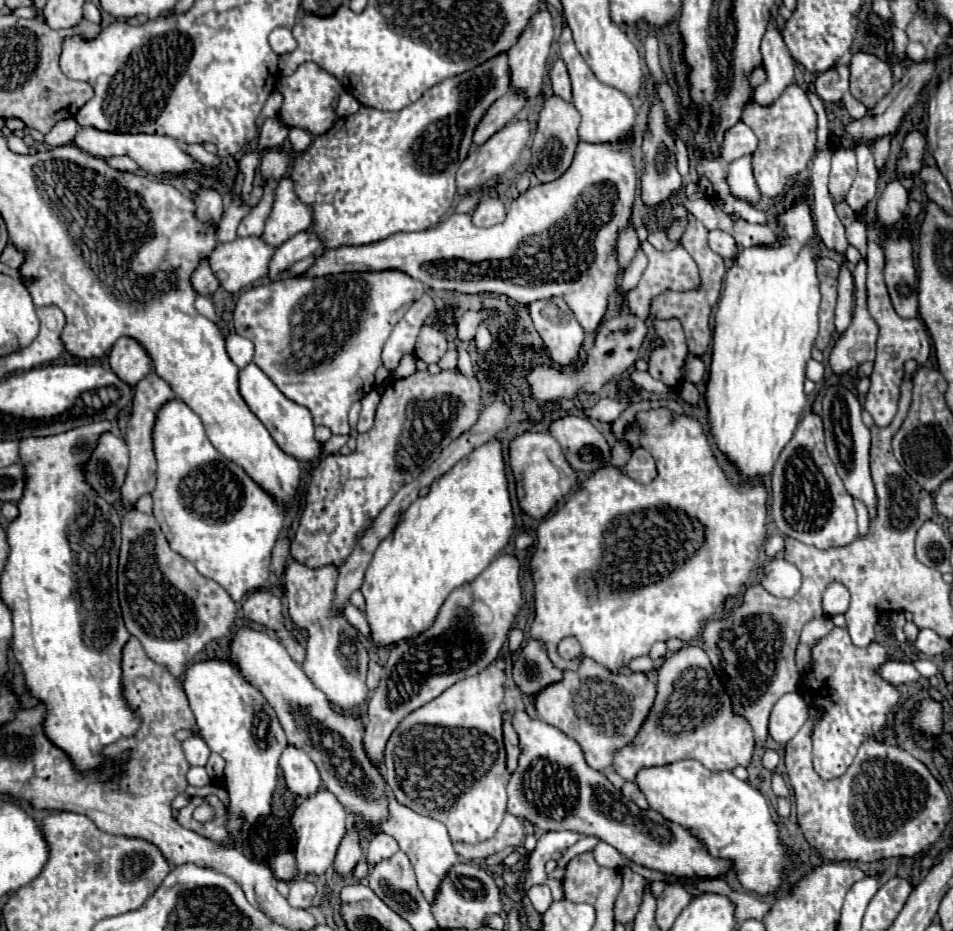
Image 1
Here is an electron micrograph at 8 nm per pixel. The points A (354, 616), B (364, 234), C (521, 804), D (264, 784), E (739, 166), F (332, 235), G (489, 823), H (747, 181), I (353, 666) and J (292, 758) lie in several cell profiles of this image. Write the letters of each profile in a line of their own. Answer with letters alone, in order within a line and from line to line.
A
B F
C
D
E H
G
I
J

